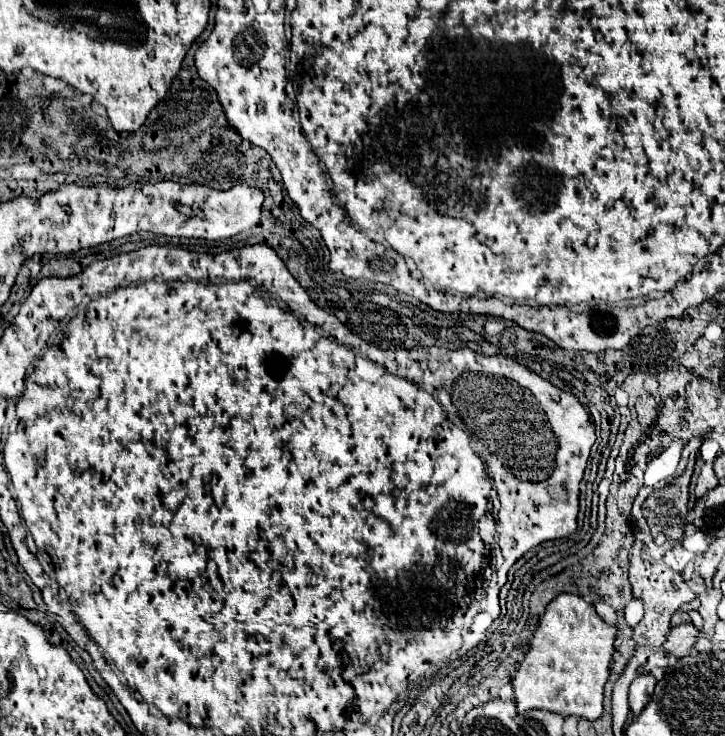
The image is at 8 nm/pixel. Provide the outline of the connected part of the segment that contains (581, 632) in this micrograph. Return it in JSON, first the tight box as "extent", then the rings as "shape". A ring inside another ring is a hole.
{"extent":[511,595,617,719],"shape":[[[559,595],[547,605],[539,627],[531,639],[529,651],[517,669],[511,685],[519,713],[543,709],[563,717],[577,715],[597,719],[603,713],[603,687],[609,679],[613,641],[617,627],[603,621],[595,607],[579,595]]]}

